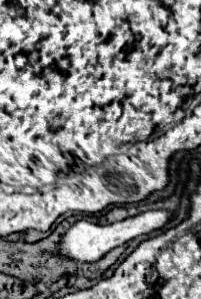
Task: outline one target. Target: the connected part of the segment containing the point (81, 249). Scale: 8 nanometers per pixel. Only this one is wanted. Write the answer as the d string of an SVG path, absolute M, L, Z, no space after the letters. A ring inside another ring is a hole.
M150 210L150 212L142 212L142 214L136 214L136 216L130 216L130 218L124 218L120 222L114 222L114 224L92 224L88 220L78 220L72 228L68 228L62 236L60 236L60 242L58 242L58 258L66 258L66 260L74 260L74 262L98 262L106 252L110 252L112 248L136 238L136 236L142 236L142 234L148 234L156 228L162 228L168 218L172 214L166 212L166 210Z

